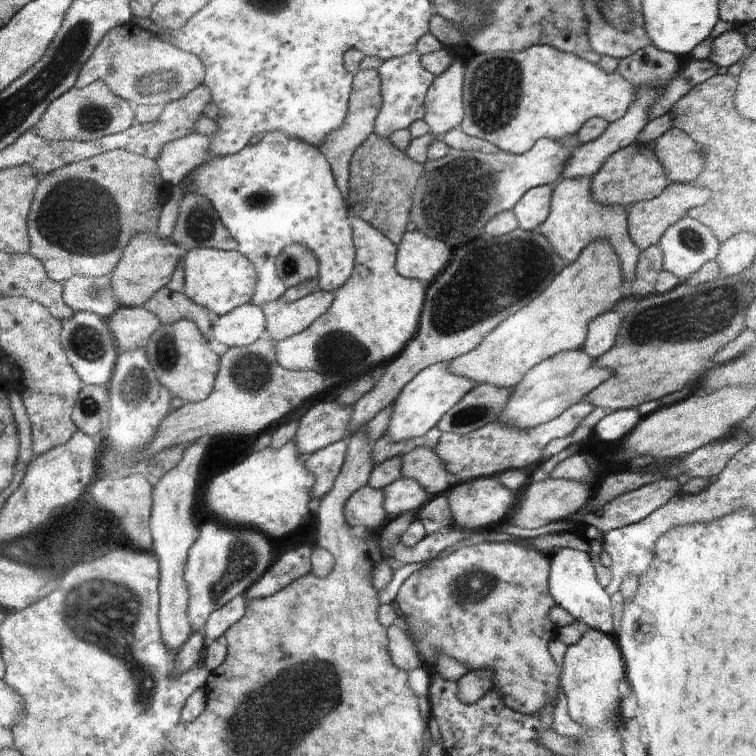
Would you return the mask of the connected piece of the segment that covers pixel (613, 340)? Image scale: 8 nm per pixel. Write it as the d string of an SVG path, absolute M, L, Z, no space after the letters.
M608 312L608 316L599 316L594 320L596 320L596 324L590 324L590 328L588 328L586 352L588 352L588 357L598 359L617 343L623 320L622 316L618 316L618 312Z

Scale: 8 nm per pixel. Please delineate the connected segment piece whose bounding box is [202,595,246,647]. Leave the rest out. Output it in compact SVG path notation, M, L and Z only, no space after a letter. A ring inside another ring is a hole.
M243 595L235 596L223 607L217 608L202 628L207 647L212 641L225 636L234 623L238 623L246 614L246 598Z

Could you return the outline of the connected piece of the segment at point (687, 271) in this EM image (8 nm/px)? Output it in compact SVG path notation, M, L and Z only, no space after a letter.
M685 216L672 227L668 227L666 234L658 242L663 252L663 269L674 274L676 278L686 281L699 271L704 263L715 260L719 254L719 243L720 240L707 225L691 216Z

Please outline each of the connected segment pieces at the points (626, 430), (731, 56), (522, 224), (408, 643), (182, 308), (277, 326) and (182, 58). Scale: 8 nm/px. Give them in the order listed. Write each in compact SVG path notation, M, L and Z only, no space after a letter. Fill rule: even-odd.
M620 409L608 413L596 423L594 435L606 442L621 442L640 422L637 409Z
M735 28L717 36L711 45L712 53L708 59L718 66L732 66L748 54L744 33Z
M554 186L532 187L511 211L515 214L518 227L526 231L538 231L551 214L551 196Z
M402 624L390 625L388 638L390 638L388 652L390 652L390 656L392 656L392 660L394 660L394 664L398 668L412 670L412 668L415 669L424 664L417 651L415 642L407 634Z
M169 288L156 292L143 307L155 314L163 325L174 324L180 319L193 320L206 337L210 337L212 318L216 318L207 308L189 299L184 292L172 292Z
M317 289L291 303L268 302L262 308L267 319L266 336L275 342L298 335L322 316L333 300L332 292Z
M128 23L111 30L99 44L95 54L84 65L77 86L86 88L96 81L104 81L118 96L134 106L166 106L194 91L203 84L204 78L205 68L199 56L161 40L154 32Z

